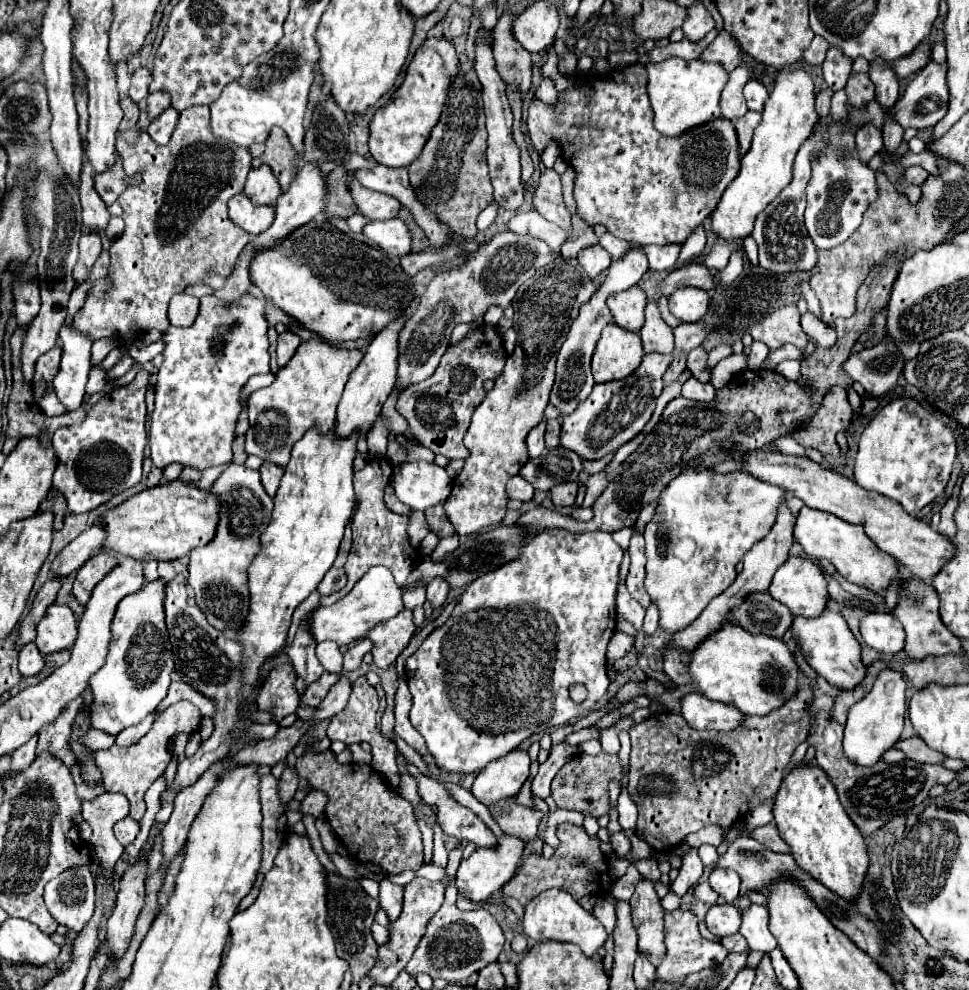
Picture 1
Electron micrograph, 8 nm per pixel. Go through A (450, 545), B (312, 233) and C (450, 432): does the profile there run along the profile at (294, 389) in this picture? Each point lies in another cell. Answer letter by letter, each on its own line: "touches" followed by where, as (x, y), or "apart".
A: apart
B: touches (331, 342)
C: apart

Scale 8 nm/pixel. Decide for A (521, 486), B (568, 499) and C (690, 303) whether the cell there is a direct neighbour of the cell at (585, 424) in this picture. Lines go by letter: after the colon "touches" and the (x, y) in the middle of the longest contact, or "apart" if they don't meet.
A: apart
B: apart
C: touches (691, 322)

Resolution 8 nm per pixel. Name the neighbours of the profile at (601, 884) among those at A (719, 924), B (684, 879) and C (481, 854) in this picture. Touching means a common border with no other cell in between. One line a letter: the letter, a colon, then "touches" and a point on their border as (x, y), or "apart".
A: apart
B: apart
C: touches (509, 880)

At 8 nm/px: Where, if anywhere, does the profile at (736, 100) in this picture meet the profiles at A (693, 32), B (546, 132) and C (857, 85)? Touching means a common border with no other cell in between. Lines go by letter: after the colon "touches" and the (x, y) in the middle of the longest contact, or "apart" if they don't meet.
A: apart
B: touches (726, 118)
C: apart

